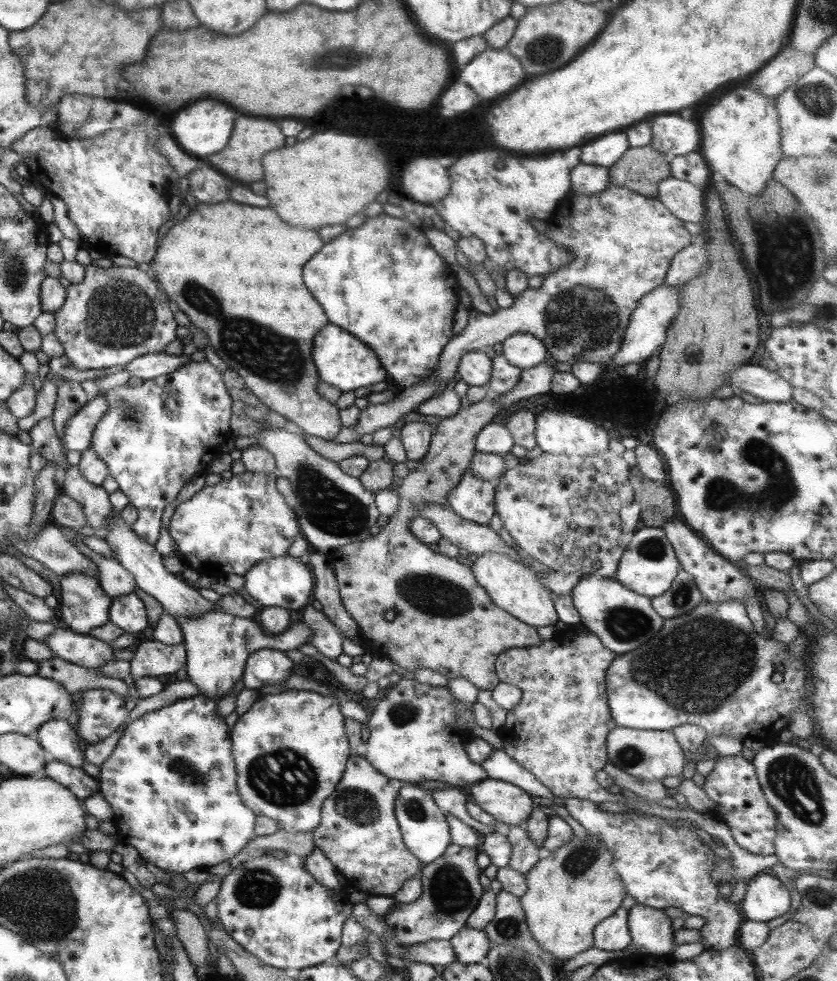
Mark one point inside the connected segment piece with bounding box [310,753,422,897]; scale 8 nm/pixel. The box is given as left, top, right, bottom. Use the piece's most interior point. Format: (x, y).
(358, 832)

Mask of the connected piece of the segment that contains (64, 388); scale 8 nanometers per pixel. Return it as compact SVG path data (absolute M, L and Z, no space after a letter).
M65 380L57 387L54 409L52 412L52 425L55 434L61 442L64 426L69 416L81 409L89 401L79 382Z

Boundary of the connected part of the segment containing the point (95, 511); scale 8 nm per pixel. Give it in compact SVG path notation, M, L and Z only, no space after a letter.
M67 466L60 478L59 487L62 494L81 505L87 526L93 528L94 534L103 539L106 524L113 512L107 499L108 493L101 485L88 483L76 466Z

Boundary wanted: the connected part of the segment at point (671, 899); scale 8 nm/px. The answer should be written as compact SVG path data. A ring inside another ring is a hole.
M571 798L564 801L564 807L572 816L572 820L577 820L588 834L594 836L611 853L614 871L620 876L626 893L632 896L637 904L657 910L669 906L679 907L687 916L701 916L705 924L699 929L699 938L704 950L725 950L734 946L739 926L745 918L740 912L739 905L730 903L719 894L719 886L710 875L716 856L696 833L686 827L670 825L668 821L671 820L639 811L609 813L599 809L597 803L591 801Z

